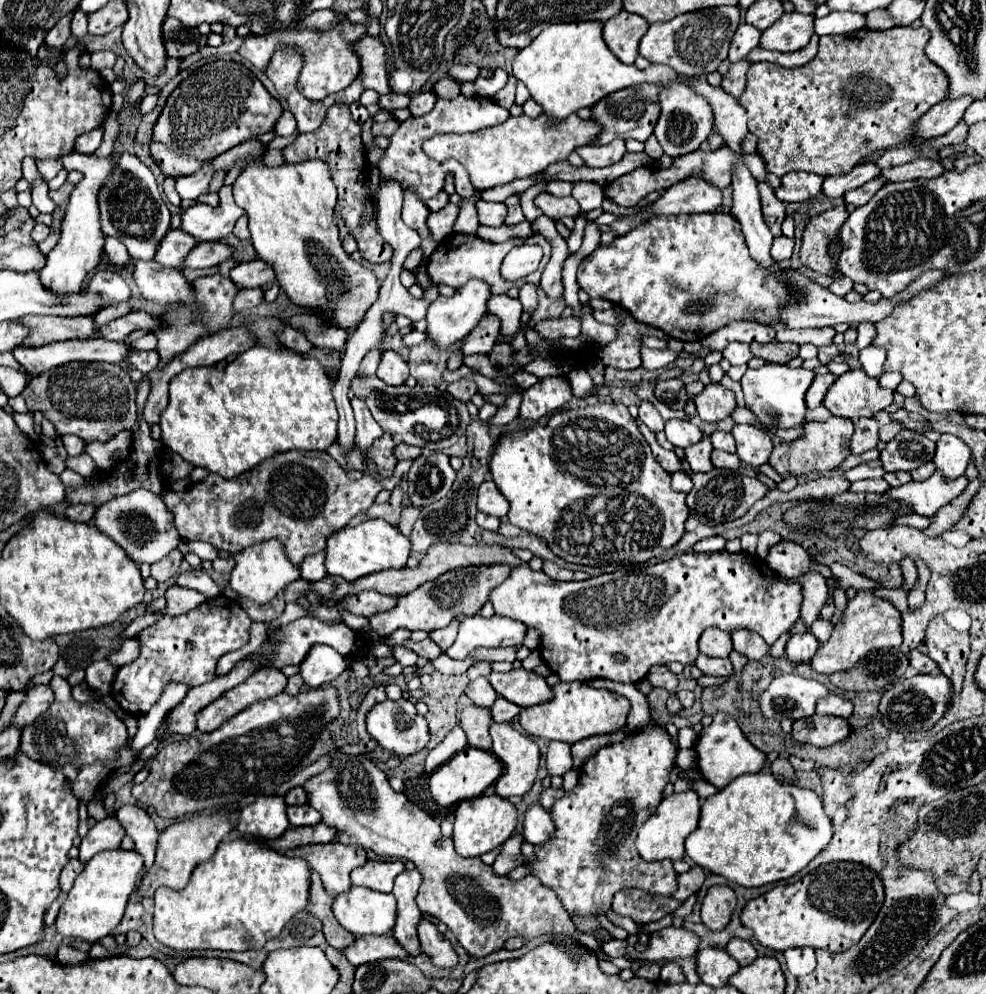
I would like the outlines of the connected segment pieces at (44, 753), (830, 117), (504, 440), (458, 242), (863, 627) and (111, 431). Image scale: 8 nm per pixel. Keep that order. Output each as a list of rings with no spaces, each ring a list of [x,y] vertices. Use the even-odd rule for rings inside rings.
[[[56,675],[50,685],[56,693],[56,701],[44,715],[24,727],[20,751],[26,753],[30,759],[62,771],[70,781],[76,779],[82,765],[92,765],[96,761],[116,761],[118,749],[128,745],[128,731],[122,719],[118,719],[116,713],[110,711],[102,699],[90,703],[74,701],[64,677]]]
[[[890,27],[884,31],[860,29],[860,31],[854,31],[848,35],[824,35],[824,37],[820,37],[818,55],[802,67],[786,69],[778,63],[752,63],[748,73],[746,73],[746,91],[740,97],[740,103],[748,111],[748,131],[758,137],[758,153],[766,161],[768,171],[778,175],[778,177],[784,177],[790,171],[810,171],[810,173],[818,173],[822,177],[846,175],[848,171],[852,171],[852,167],[856,167],[858,163],[862,163],[870,155],[874,155],[876,151],[886,151],[890,147],[906,145],[906,143],[918,143],[918,137],[914,131],[916,121],[932,105],[936,105],[948,97],[948,75],[944,75],[944,71],[940,71],[940,67],[936,67],[924,55],[924,47],[926,47],[928,39],[930,39],[930,31],[926,27],[918,27],[918,29],[914,29],[914,27]]]
[[[606,401],[606,403],[596,403],[596,405],[588,405],[582,409],[566,409],[566,411],[558,411],[546,427],[530,427],[530,429],[518,429],[512,433],[502,435],[492,451],[492,459],[490,459],[490,471],[494,477],[496,487],[502,491],[502,495],[508,499],[510,503],[510,511],[508,511],[508,519],[510,523],[518,525],[520,529],[534,533],[538,537],[542,537],[548,547],[552,549],[552,553],[556,553],[558,557],[576,563],[576,565],[614,565],[614,567],[624,567],[624,565],[638,565],[644,563],[652,557],[658,557],[662,551],[670,549],[672,545],[676,545],[680,541],[680,537],[684,535],[684,521],[688,517],[688,505],[686,505],[686,493],[678,493],[672,489],[670,485],[670,473],[666,473],[660,463],[654,459],[652,449],[648,445],[648,441],[644,439],[644,435],[640,433],[636,421],[632,419],[632,415],[628,413],[628,407],[622,403],[614,403],[614,401]]]
[[[452,233],[452,235],[444,237],[444,239],[438,243],[436,251],[434,251],[434,253],[430,255],[430,259],[428,259],[426,271],[428,271],[428,277],[430,277],[430,281],[432,281],[434,285],[444,283],[444,285],[460,287],[460,285],[464,285],[468,279],[480,279],[480,281],[488,283],[488,287],[490,287],[492,295],[494,295],[494,293],[498,295],[498,293],[506,293],[510,287],[522,287],[524,283],[532,283],[532,285],[536,285],[536,287],[538,287],[540,285],[542,272],[546,263],[548,263],[548,259],[550,259],[550,243],[548,243],[542,235],[530,235],[530,237],[526,237],[526,239],[512,237],[512,239],[502,241],[502,243],[490,243],[490,241],[480,239],[478,235]],[[524,243],[536,243],[536,245],[540,245],[540,247],[544,249],[544,257],[542,257],[540,269],[538,269],[538,271],[534,271],[532,275],[528,275],[528,277],[524,277],[524,279],[516,281],[516,283],[502,281],[502,277],[500,277],[500,263],[502,263],[502,259],[504,259],[504,255],[506,255],[512,247],[516,247],[516,245],[524,245]]]
[[[860,589],[852,599],[848,599],[846,609],[842,611],[840,623],[834,625],[834,631],[828,641],[820,645],[816,655],[810,659],[810,667],[816,673],[832,675],[836,671],[852,669],[868,651],[882,647],[900,647],[902,645],[902,617],[900,611],[886,599],[874,597],[872,589]]]
[[[66,363],[46,371],[44,375],[36,375],[30,379],[28,387],[22,393],[26,397],[28,411],[42,411],[46,419],[50,419],[58,431],[58,435],[78,435],[86,443],[92,441],[110,441],[120,431],[130,431],[136,421],[136,385],[120,369],[120,365],[112,363]]]

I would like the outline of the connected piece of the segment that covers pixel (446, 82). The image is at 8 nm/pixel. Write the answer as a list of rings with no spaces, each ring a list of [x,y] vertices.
[[[442,77],[434,87],[432,91],[436,93],[436,97],[440,99],[454,99],[456,95],[460,95],[460,83],[450,79],[450,77]]]

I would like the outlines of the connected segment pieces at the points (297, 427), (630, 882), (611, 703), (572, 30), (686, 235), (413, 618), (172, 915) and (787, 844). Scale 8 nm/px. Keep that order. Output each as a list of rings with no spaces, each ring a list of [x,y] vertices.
[[[252,347],[244,353],[240,353],[232,363],[228,363],[226,367],[194,367],[194,369],[184,369],[182,373],[178,373],[172,381],[170,381],[170,401],[168,407],[164,409],[162,417],[160,417],[160,429],[162,429],[162,443],[172,449],[174,453],[178,453],[180,457],[184,457],[186,461],[194,463],[196,467],[206,467],[212,473],[218,473],[226,479],[232,479],[244,471],[250,471],[252,467],[256,467],[258,463],[262,463],[264,459],[280,453],[280,451],[290,451],[290,449],[310,449],[310,451],[326,451],[334,441],[336,441],[336,425],[338,425],[338,413],[336,413],[336,405],[334,405],[334,397],[332,397],[332,381],[328,379],[326,371],[322,369],[318,359],[312,357],[304,357],[302,353],[282,347],[278,351],[272,351],[268,347]]]
[[[662,725],[644,727],[620,743],[602,747],[582,767],[578,785],[556,801],[550,811],[556,833],[546,845],[536,847],[538,861],[528,861],[528,865],[530,875],[536,875],[546,887],[552,887],[568,913],[606,913],[614,893],[620,889],[640,887],[666,897],[676,889],[672,861],[648,863],[634,847],[638,827],[662,801],[662,791],[676,763],[676,751],[672,737]]]
[[[580,681],[556,683],[552,687],[552,693],[554,697],[548,703],[526,707],[520,711],[518,719],[526,733],[548,741],[558,739],[566,743],[576,743],[592,735],[614,733],[626,725],[630,701],[618,693],[612,693],[608,689],[594,689],[588,683],[580,683]]]
[[[596,21],[550,25],[538,35],[538,39],[518,51],[512,63],[512,73],[528,87],[532,99],[542,105],[544,113],[556,121],[566,119],[582,107],[592,107],[602,97],[624,87],[644,81],[664,85],[678,79],[678,73],[668,65],[650,65],[640,71],[634,65],[620,63],[608,45],[604,45],[602,23]]]
[[[728,213],[664,215],[646,219],[640,227],[616,237],[610,245],[600,245],[588,255],[578,267],[578,285],[592,299],[608,299],[632,313],[636,321],[658,327],[680,341],[696,341],[734,319],[752,319],[776,327],[781,323],[778,313],[782,303],[792,301],[792,290],[788,285],[780,285],[748,255],[740,221]]]
[[[492,565],[492,567],[464,567],[464,569],[456,569],[456,571],[448,571],[444,575],[440,575],[436,581],[428,581],[420,587],[416,587],[412,593],[398,597],[396,607],[392,607],[390,611],[378,613],[370,619],[370,627],[382,635],[388,637],[392,631],[404,627],[410,631],[422,629],[426,633],[446,627],[454,617],[458,615],[476,615],[480,611],[480,607],[488,601],[488,595],[494,587],[498,587],[510,573],[512,567],[508,565]]]
[[[242,837],[226,839],[218,845],[212,859],[198,863],[194,869],[190,883],[182,891],[160,887],[154,895],[154,937],[176,951],[204,951],[204,949],[220,949],[220,951],[248,951],[262,949],[264,943],[276,935],[280,935],[282,927],[300,913],[308,903],[310,891],[310,873],[312,869],[300,857],[284,857],[274,849],[264,847],[256,841],[246,841]]]
[[[770,773],[740,775],[702,803],[698,827],[686,837],[686,855],[710,873],[722,875],[742,887],[760,887],[788,879],[802,871],[832,839],[832,821],[824,811],[822,799],[806,787],[778,783]]]

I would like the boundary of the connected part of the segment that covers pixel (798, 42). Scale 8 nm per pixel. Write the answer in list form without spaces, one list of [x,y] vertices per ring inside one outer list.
[[[784,13],[772,27],[760,37],[760,47],[782,53],[798,51],[808,45],[814,35],[814,17],[802,13]]]

